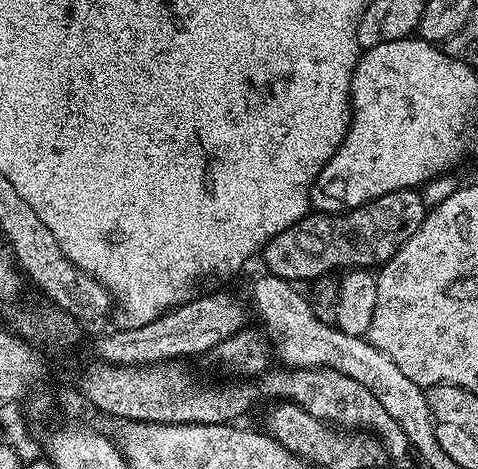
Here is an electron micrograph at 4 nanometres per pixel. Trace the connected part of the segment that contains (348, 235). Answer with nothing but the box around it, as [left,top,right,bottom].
[260,187,428,283]

